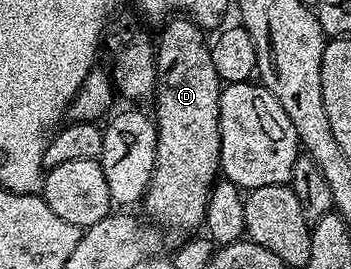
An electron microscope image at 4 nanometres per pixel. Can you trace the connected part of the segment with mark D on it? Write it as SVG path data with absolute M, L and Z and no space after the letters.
M172 16L162 23L159 38L157 34L157 53L155 56L155 93L153 95L153 103L155 102L155 114L153 113L153 121L155 131L157 132L157 160L153 168L153 176L147 185L147 192L141 199L141 206L147 209L146 217L148 219L156 218L159 222L168 222L175 230L191 230L187 232L195 232L195 230L204 225L207 217L207 201L211 195L211 187L215 185L220 177L219 153L221 152L221 128L219 127L219 91L221 83L217 76L217 68L213 68L213 56L209 45L208 35L202 26L198 26L192 18L186 16Z

